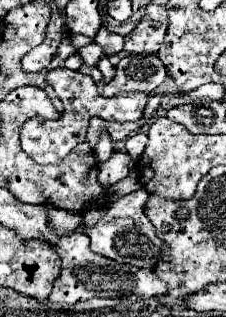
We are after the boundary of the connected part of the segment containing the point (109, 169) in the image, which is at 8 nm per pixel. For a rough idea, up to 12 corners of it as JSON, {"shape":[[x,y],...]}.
{"shape":[[113,150],[99,164],[105,188],[129,176],[133,162],[127,152]]}

